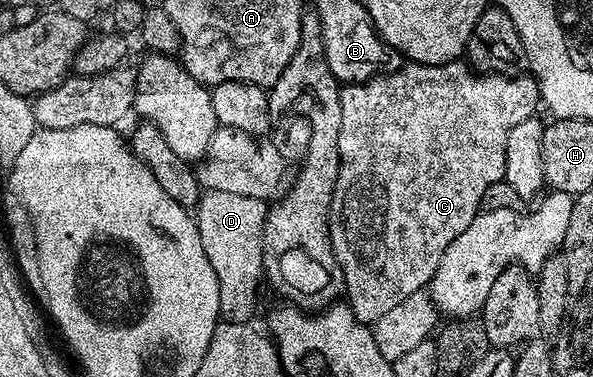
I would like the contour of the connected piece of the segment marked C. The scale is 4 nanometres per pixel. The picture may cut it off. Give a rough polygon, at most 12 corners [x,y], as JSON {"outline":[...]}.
{"outline":[[401,64],[340,90],[346,304],[421,292],[504,180],[535,76]]}

